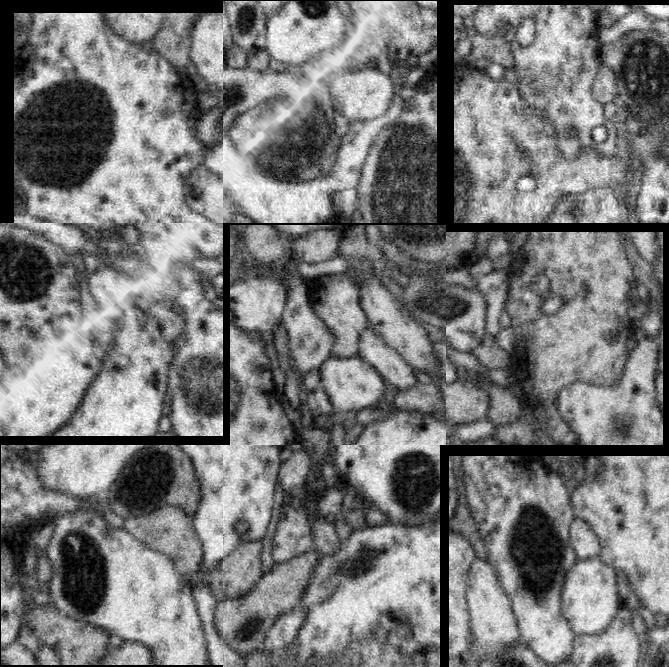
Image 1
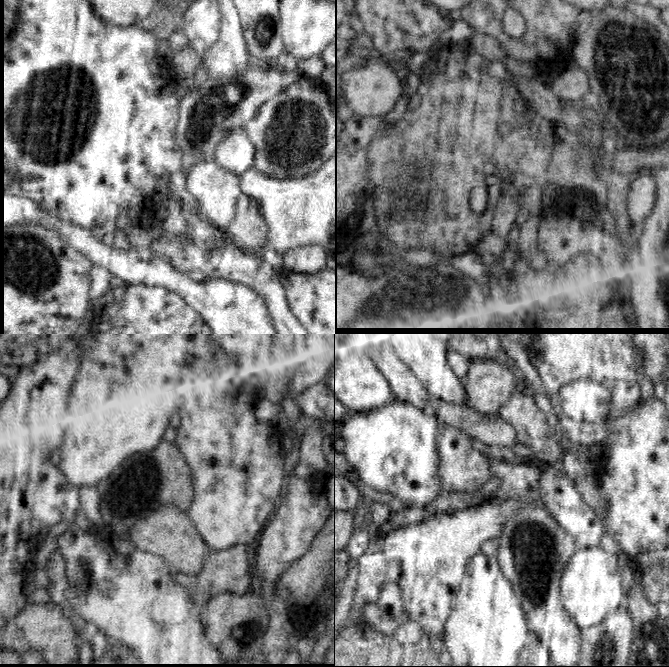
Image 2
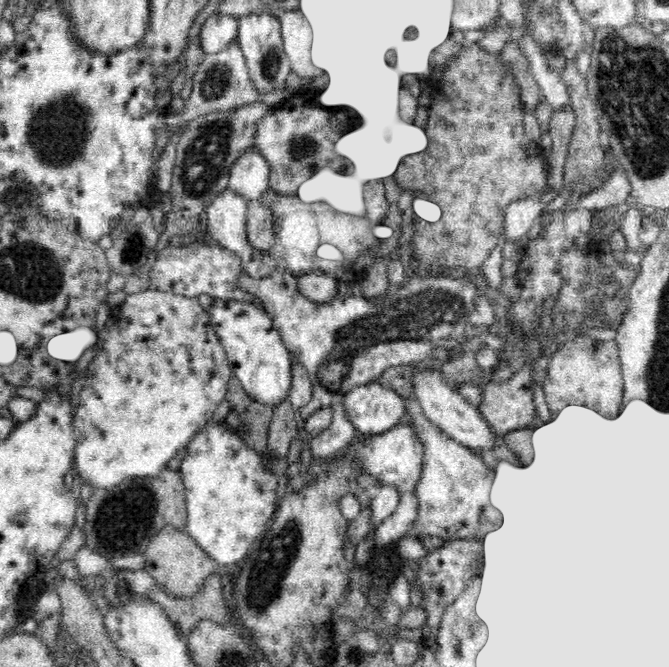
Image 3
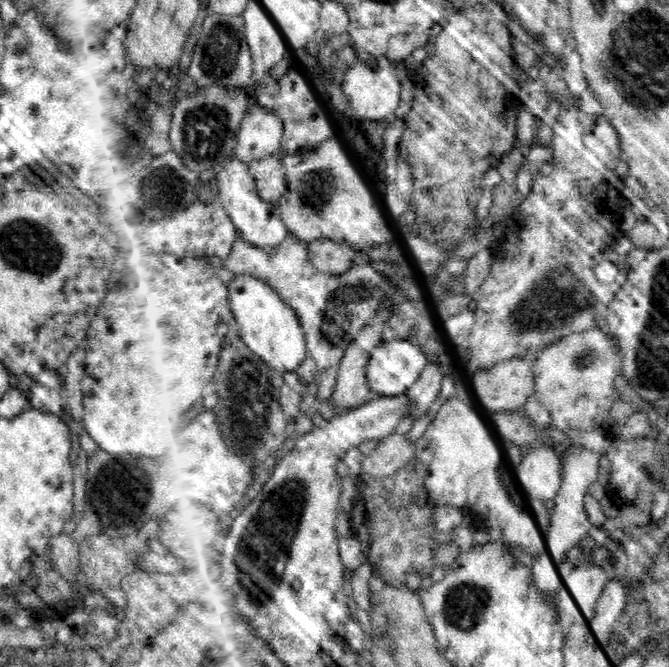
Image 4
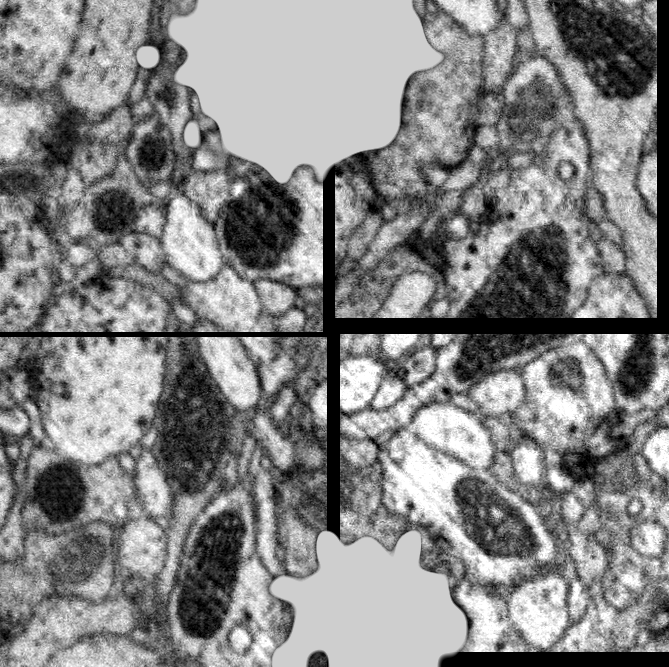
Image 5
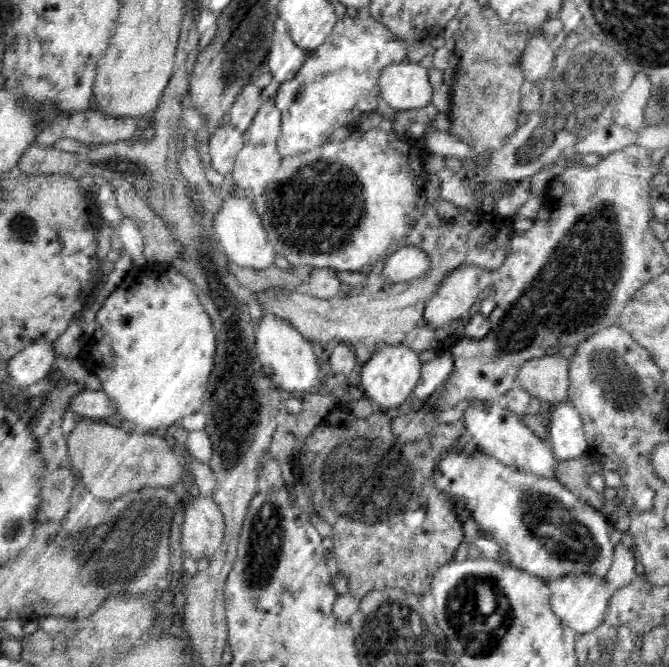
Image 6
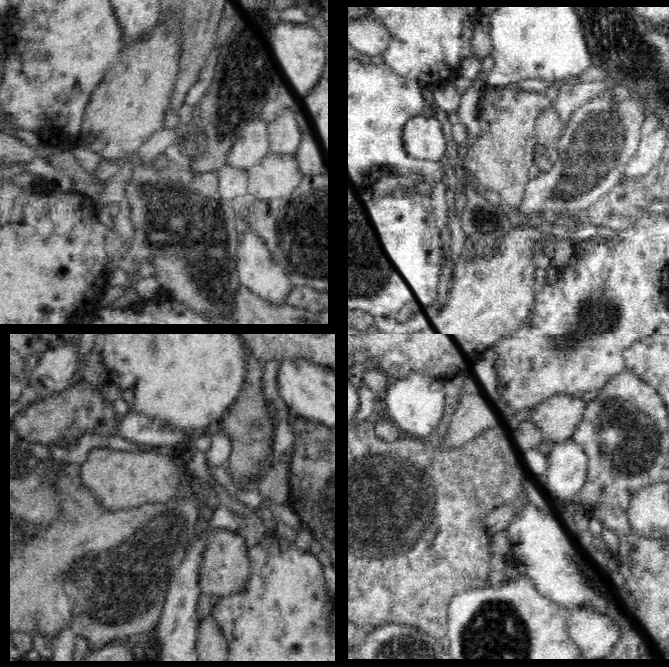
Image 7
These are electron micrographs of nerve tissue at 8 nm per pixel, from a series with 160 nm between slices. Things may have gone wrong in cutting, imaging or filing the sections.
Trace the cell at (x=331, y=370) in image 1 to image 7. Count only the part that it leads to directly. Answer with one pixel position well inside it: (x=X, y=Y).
(x=417, y=403)

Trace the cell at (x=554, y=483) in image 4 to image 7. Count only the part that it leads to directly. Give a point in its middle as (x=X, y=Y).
(x=566, y=466)

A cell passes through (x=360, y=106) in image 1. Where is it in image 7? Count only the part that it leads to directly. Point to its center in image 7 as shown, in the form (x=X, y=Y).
(x=424, y=140)

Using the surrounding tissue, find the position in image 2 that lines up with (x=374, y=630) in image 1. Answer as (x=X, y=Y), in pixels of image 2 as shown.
(x=379, y=633)

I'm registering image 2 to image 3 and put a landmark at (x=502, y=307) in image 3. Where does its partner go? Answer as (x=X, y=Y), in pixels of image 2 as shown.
(x=495, y=282)

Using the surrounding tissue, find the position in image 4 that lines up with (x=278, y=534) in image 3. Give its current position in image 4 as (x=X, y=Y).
(x=278, y=502)

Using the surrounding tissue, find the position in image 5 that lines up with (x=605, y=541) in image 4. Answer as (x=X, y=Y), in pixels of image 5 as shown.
(x=575, y=555)

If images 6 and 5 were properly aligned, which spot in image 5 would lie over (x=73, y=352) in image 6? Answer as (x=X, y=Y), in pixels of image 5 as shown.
(x=26, y=368)

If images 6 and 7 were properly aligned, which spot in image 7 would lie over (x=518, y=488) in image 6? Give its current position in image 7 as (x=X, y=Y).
(x=538, y=519)

